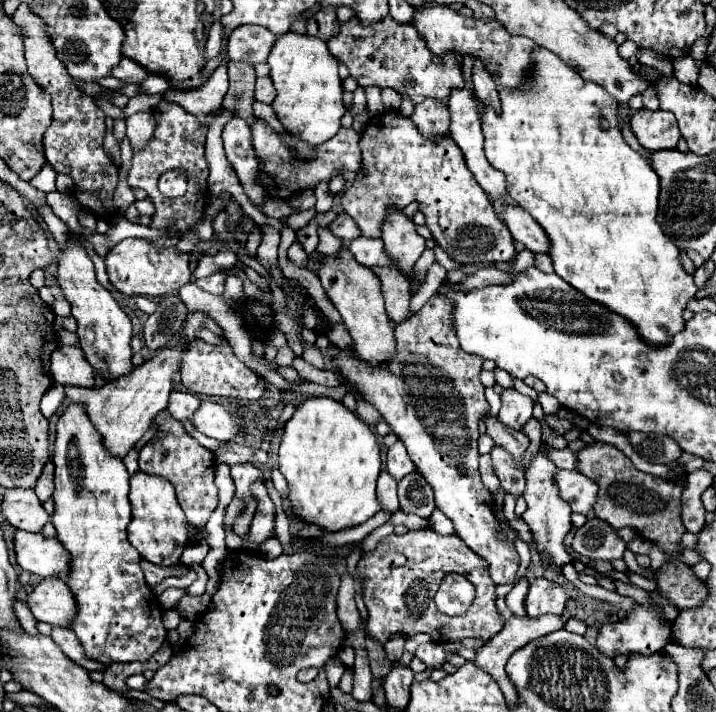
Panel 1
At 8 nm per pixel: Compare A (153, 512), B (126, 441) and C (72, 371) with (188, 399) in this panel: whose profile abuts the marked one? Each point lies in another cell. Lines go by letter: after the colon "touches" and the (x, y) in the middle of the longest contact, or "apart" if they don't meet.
A: apart
B: touches (168, 397)
C: apart

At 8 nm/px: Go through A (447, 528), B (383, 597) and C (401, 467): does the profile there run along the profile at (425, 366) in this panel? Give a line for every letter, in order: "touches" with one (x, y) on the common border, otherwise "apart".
A: touches (448, 519)
B: touches (478, 555)
C: touches (408, 453)

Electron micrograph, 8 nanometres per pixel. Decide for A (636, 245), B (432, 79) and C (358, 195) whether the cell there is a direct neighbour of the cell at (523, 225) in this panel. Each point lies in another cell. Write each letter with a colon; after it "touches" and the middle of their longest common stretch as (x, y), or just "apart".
A: touches (537, 224)
B: apart
C: touches (508, 230)

